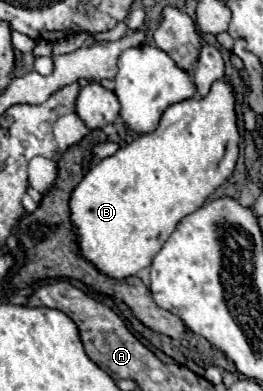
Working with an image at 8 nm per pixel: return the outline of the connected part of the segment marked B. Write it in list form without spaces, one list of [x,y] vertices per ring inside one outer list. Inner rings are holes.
[[[220,78],[212,84],[206,96],[194,96],[172,104],[152,134],[138,136],[114,156],[104,158],[90,168],[90,172],[74,188],[70,200],[72,224],[80,236],[80,252],[84,252],[86,260],[92,260],[100,272],[112,278],[134,276],[138,270],[150,266],[152,258],[176,230],[178,222],[196,212],[232,174],[238,160],[240,142],[234,106],[234,88],[226,78]]]

